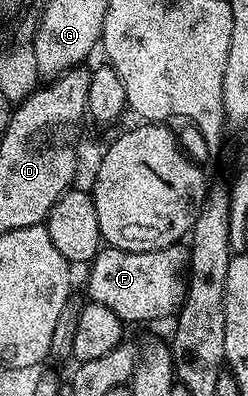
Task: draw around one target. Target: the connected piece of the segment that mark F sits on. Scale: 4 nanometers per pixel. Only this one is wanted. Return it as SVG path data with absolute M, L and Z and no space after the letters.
M173 245L166 249L154 249L146 253L123 251L117 247L101 246L100 252L92 260L88 271L87 298L98 305L106 305L125 324L144 323L147 319L160 319L163 315L171 316L184 301L186 286L186 268L188 252L183 246Z

